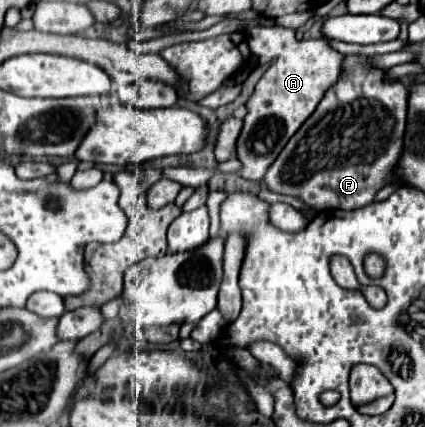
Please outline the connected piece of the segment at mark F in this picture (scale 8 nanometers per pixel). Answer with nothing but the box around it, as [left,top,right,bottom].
[264,56,406,210]

